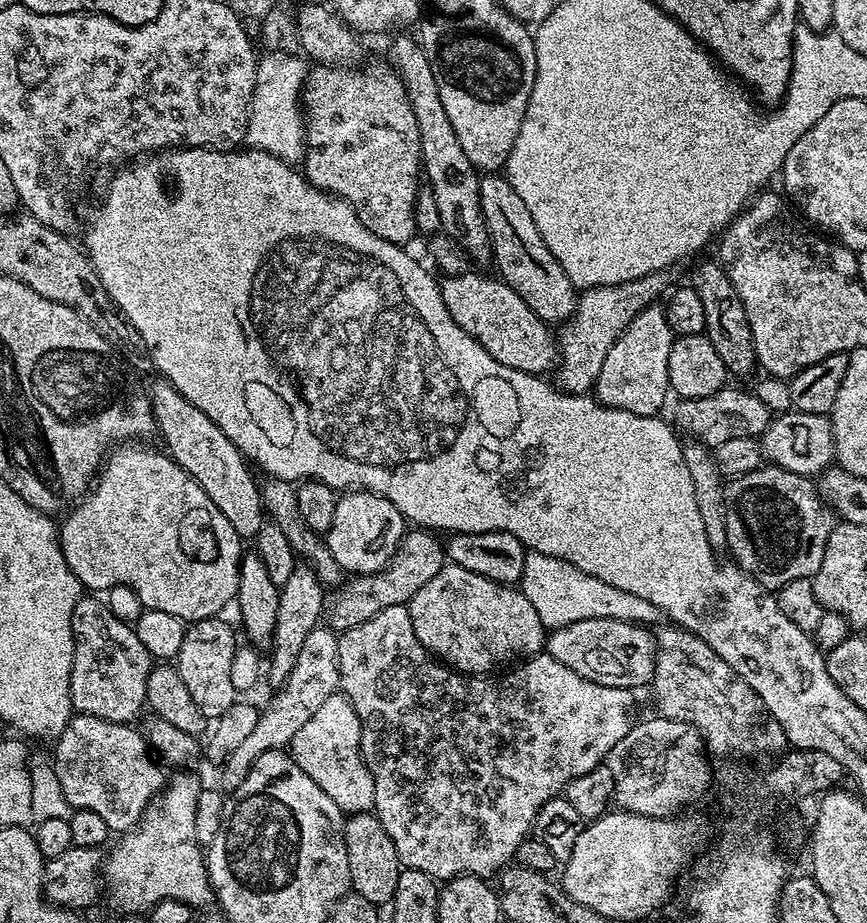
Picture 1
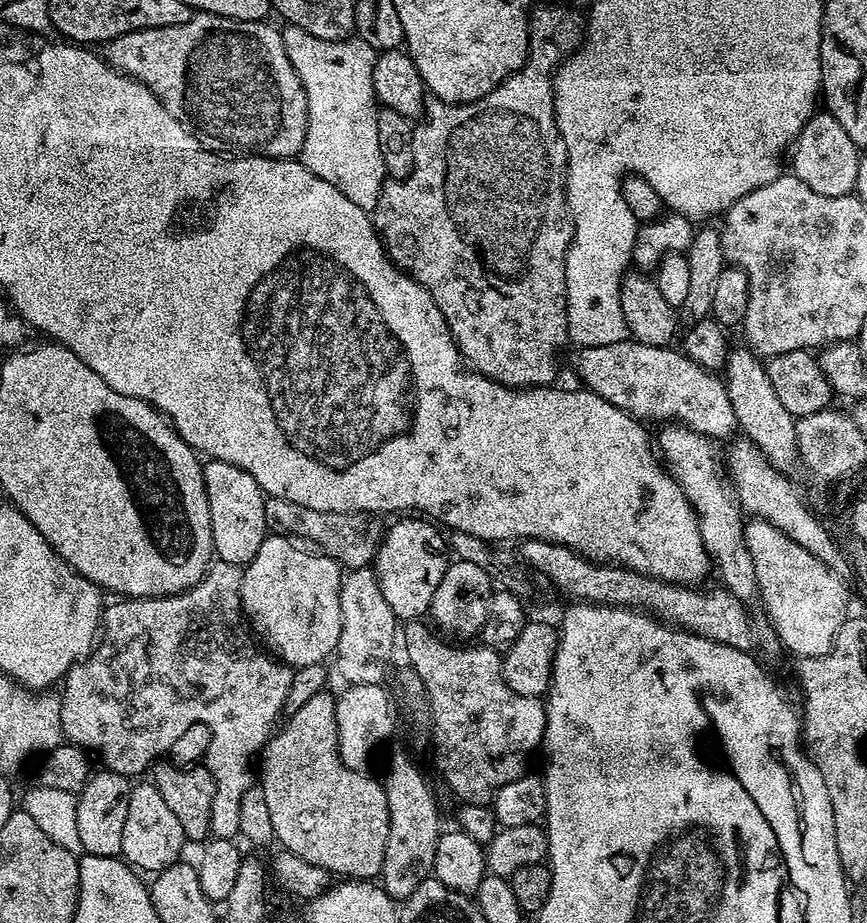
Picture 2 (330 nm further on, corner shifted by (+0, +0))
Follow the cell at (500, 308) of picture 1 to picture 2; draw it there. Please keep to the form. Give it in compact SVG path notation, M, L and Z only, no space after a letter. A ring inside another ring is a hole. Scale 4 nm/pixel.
M629 338L610 342L606 346L580 348L572 364L576 367L577 378L584 383L581 385L587 391L598 394L618 410L641 422L675 422L717 442L735 437L738 425L723 379L717 373L707 372L698 366L698 362L684 355L683 351L676 349L675 352L674 349L672 346L646 346Z

